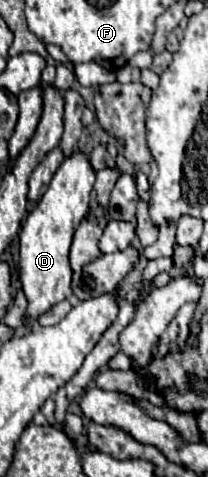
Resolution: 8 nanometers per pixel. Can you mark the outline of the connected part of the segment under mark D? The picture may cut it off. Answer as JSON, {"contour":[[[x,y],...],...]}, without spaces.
{"contour":[[[74,150],[62,160],[58,170],[52,176],[52,182],[46,194],[38,200],[36,208],[28,214],[22,232],[20,232],[20,282],[28,298],[26,308],[26,328],[32,328],[38,316],[50,310],[60,300],[68,298],[72,270],[68,262],[68,250],[72,244],[74,230],[88,212],[90,192],[94,186],[94,168],[88,156],[80,150]]]}

